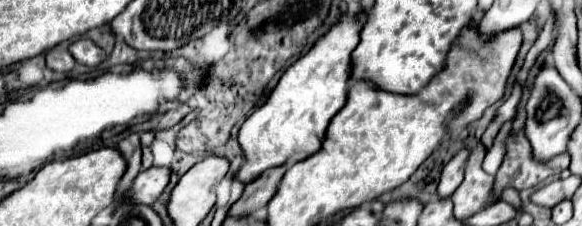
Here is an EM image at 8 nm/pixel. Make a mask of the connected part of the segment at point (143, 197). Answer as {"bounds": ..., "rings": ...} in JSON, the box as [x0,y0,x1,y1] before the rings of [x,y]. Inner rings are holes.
{"bounds":[133,166,171,204],"rings":[[[151,166],[149,170],[143,170],[133,182],[133,200],[139,204],[153,204],[169,184],[169,176],[171,170],[161,166]]]}

